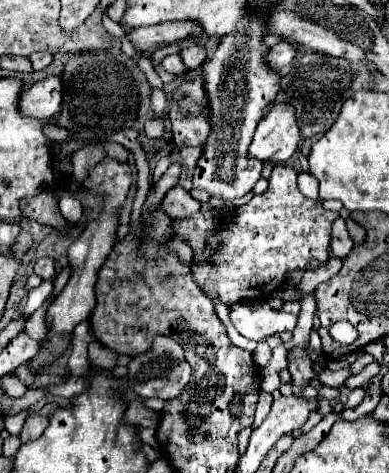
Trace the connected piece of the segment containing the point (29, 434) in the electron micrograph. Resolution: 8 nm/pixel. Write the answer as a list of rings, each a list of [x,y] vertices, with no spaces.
[[[30,413],[30,415],[26,417],[26,423],[24,423],[20,432],[21,442],[24,444],[28,441],[38,439],[40,433],[46,429],[46,425],[48,425],[48,421],[46,421],[44,415],[40,415],[40,413]]]

